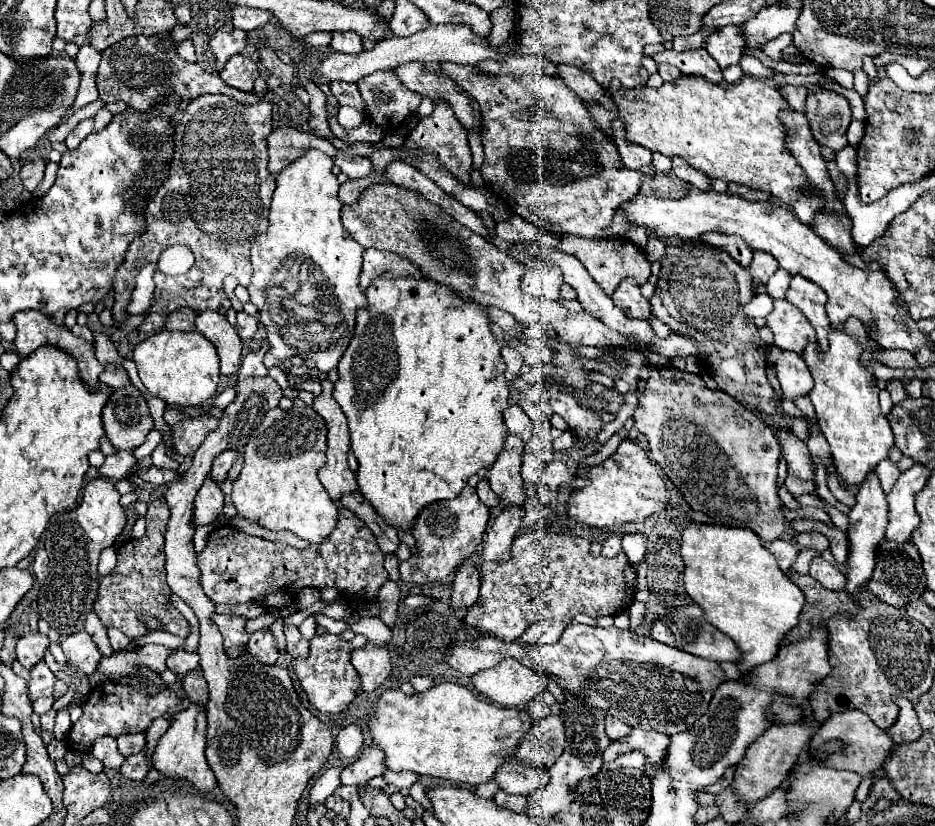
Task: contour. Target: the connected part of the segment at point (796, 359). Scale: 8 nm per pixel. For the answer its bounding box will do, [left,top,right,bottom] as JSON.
[774,351,814,401]

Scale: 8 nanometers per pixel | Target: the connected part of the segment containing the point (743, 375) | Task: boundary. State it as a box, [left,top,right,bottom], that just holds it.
[650,241,792,431]

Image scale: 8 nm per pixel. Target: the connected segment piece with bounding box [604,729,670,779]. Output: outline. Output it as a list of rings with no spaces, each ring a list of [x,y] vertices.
[[[632,729],[630,737],[626,737],[622,741],[612,741],[608,745],[608,749],[604,751],[604,761],[614,761],[622,753],[642,749],[646,755],[644,773],[646,773],[646,777],[652,779],[656,769],[664,763],[664,757],[668,753],[668,745],[670,745],[670,737],[664,733],[655,730]]]

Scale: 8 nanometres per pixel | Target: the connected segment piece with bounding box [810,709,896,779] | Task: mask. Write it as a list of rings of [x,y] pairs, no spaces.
[[[852,709],[852,711],[844,711],[844,713],[834,713],[832,717],[828,717],[828,721],[818,729],[818,733],[812,737],[810,741],[810,749],[818,749],[820,745],[824,745],[826,741],[832,741],[832,739],[840,739],[844,741],[844,749],[826,757],[824,759],[824,765],[828,767],[834,767],[834,769],[846,769],[846,771],[854,771],[858,773],[862,779],[866,775],[872,775],[876,771],[882,769],[884,761],[890,757],[892,749],[896,747],[894,741],[886,735],[886,731],[882,731],[880,727],[876,727],[872,723],[872,719],[864,713],[864,711],[858,711],[858,709]]]

